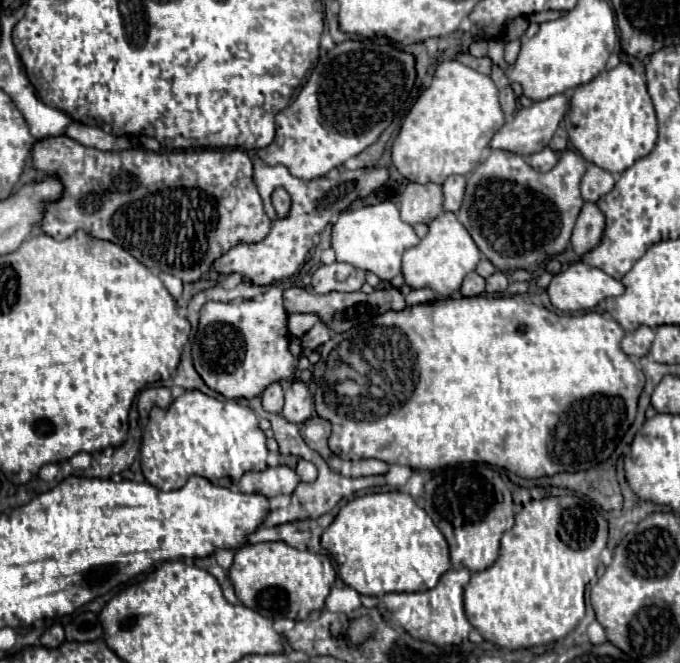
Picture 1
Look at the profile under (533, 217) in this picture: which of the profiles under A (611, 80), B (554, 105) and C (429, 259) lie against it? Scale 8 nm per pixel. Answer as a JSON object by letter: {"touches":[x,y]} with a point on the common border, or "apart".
{"A":{"touches":[580,153]},"B":{"touches":[509,151]},"C":{"touches":[468,233]}}

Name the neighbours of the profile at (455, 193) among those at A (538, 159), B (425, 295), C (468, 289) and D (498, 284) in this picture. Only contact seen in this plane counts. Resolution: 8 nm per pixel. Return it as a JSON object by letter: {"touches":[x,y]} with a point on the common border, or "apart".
{"A":"apart","B":"apart","C":"apart","D":"apart"}

